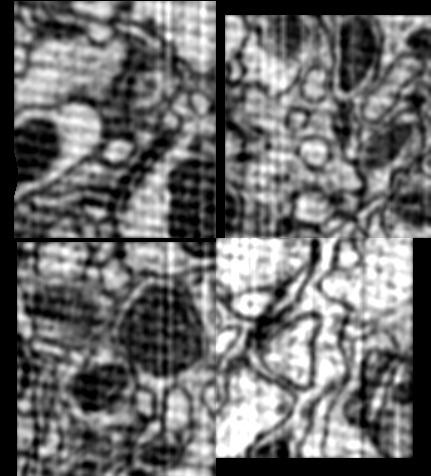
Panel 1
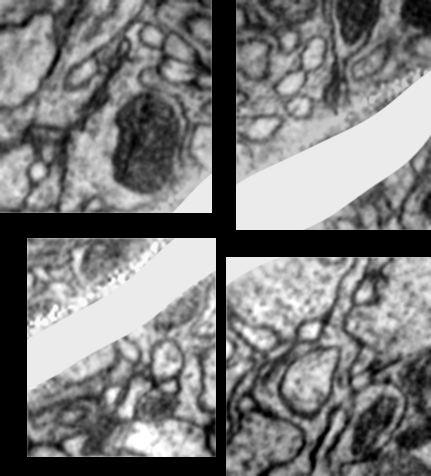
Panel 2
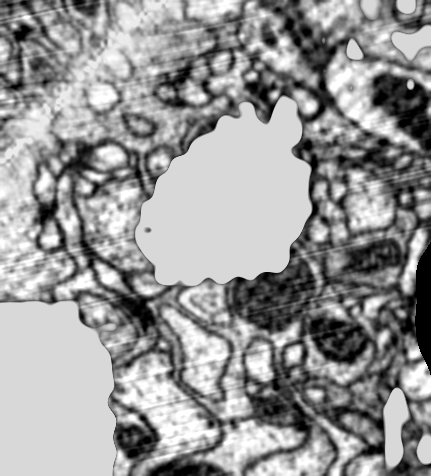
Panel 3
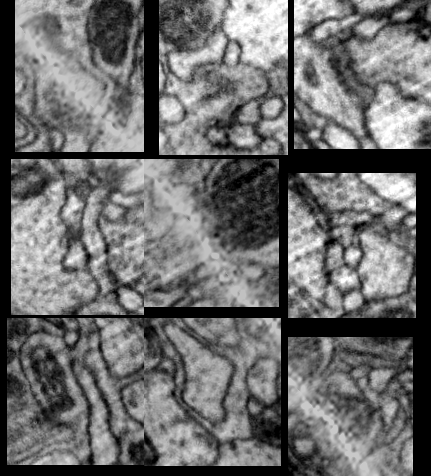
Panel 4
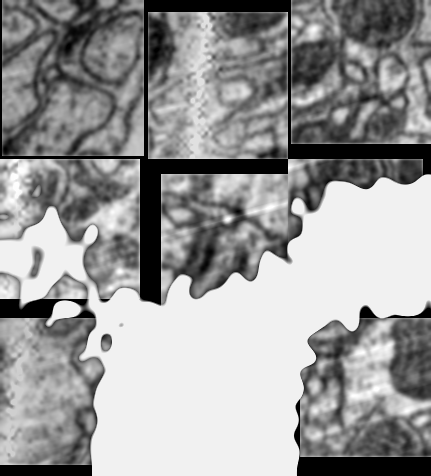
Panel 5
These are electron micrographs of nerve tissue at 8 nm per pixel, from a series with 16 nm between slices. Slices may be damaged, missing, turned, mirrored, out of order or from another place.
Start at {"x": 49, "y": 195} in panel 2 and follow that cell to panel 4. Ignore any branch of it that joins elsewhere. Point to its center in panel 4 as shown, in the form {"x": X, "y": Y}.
{"x": 338, "y": 275}

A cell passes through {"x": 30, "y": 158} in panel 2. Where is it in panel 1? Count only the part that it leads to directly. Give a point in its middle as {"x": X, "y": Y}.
{"x": 64, "y": 254}

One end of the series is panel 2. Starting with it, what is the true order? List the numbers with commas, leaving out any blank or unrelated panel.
2, 5, 4, 3, 1

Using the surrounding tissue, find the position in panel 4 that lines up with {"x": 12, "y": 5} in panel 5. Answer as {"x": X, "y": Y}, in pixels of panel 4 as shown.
{"x": 208, "y": 294}

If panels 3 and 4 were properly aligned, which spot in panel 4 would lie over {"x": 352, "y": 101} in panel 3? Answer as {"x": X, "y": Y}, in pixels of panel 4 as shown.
{"x": 393, "y": 143}

